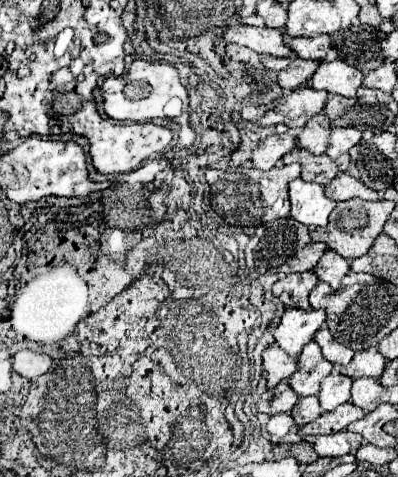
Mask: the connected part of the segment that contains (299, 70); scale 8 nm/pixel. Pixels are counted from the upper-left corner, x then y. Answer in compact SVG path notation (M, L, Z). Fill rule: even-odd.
M262 57L262 65L278 75L278 85L282 89L296 89L304 83L308 83L318 67L316 61L302 61L296 57L276 59L276 57Z

